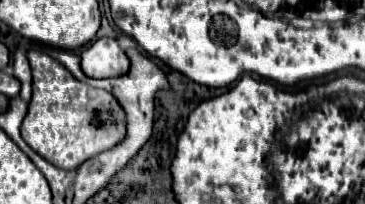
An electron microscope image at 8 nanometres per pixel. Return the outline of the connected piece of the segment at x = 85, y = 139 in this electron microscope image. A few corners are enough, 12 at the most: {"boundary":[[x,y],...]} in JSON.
{"boundary":[[28,50],[22,138],[74,170],[126,136],[110,92]]}

